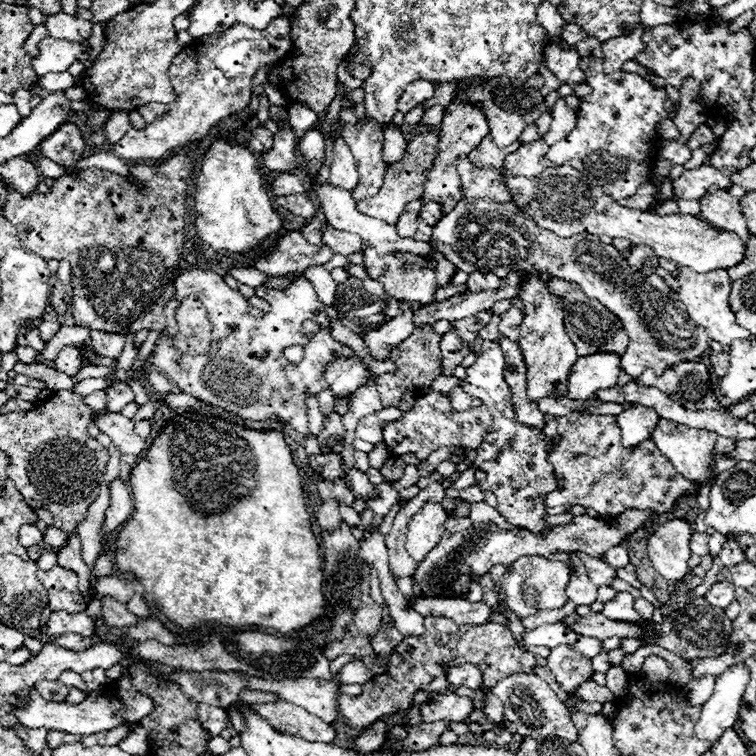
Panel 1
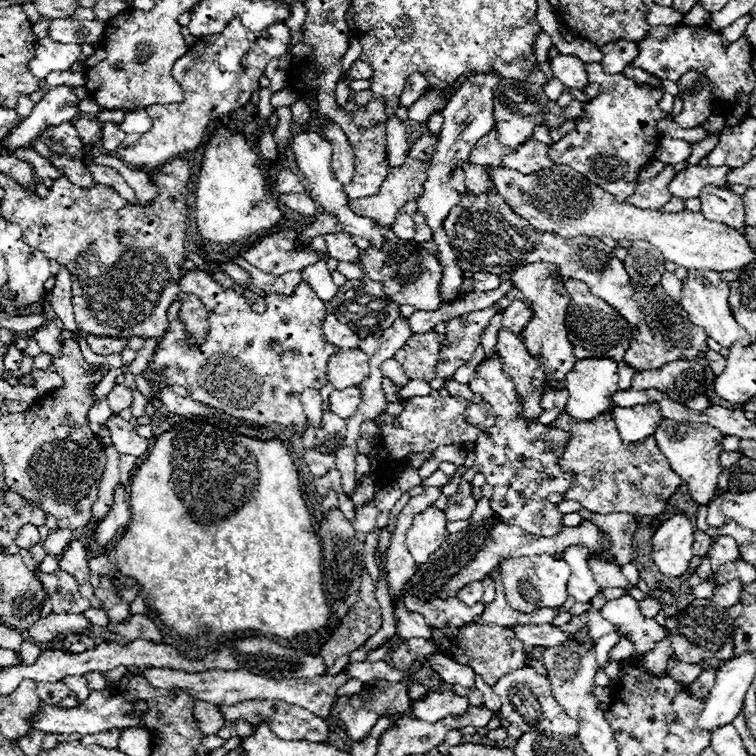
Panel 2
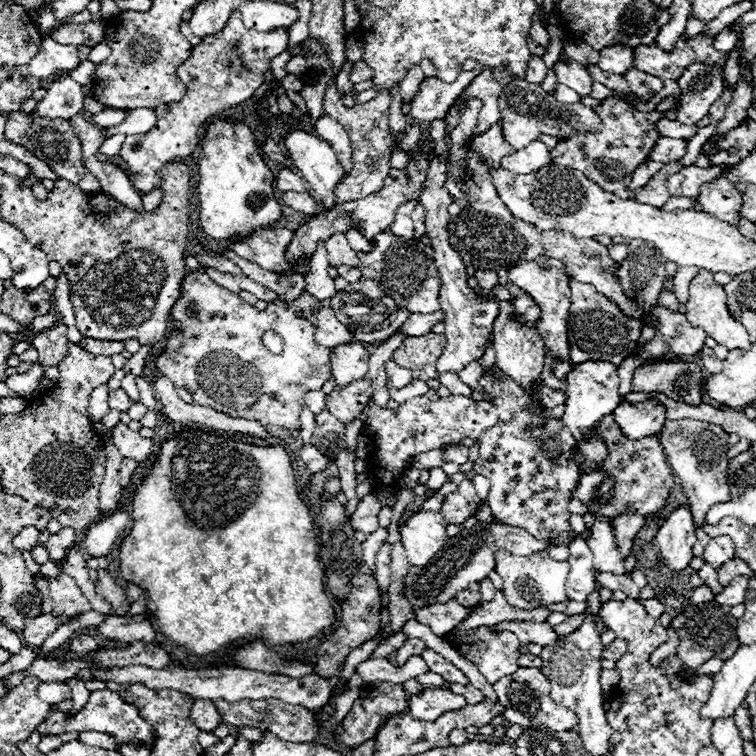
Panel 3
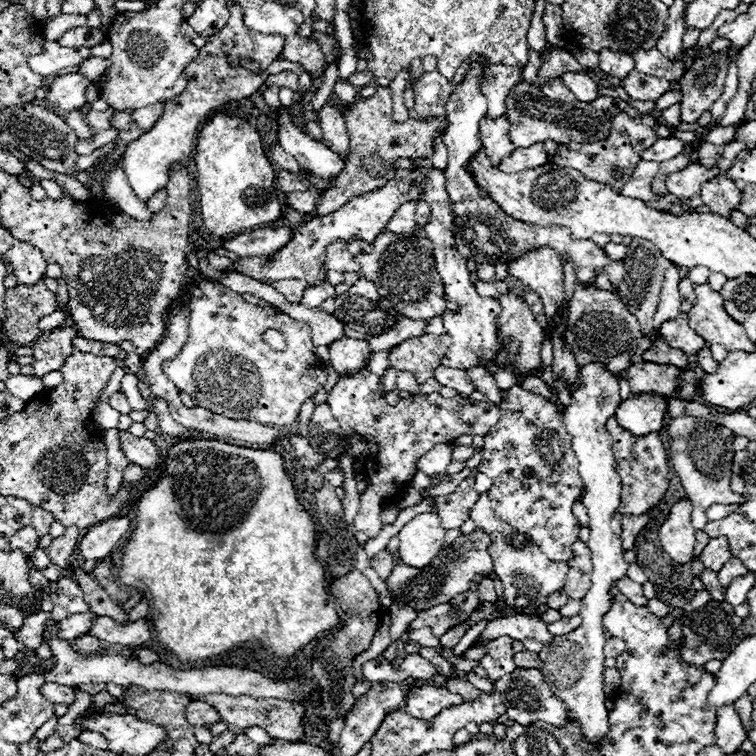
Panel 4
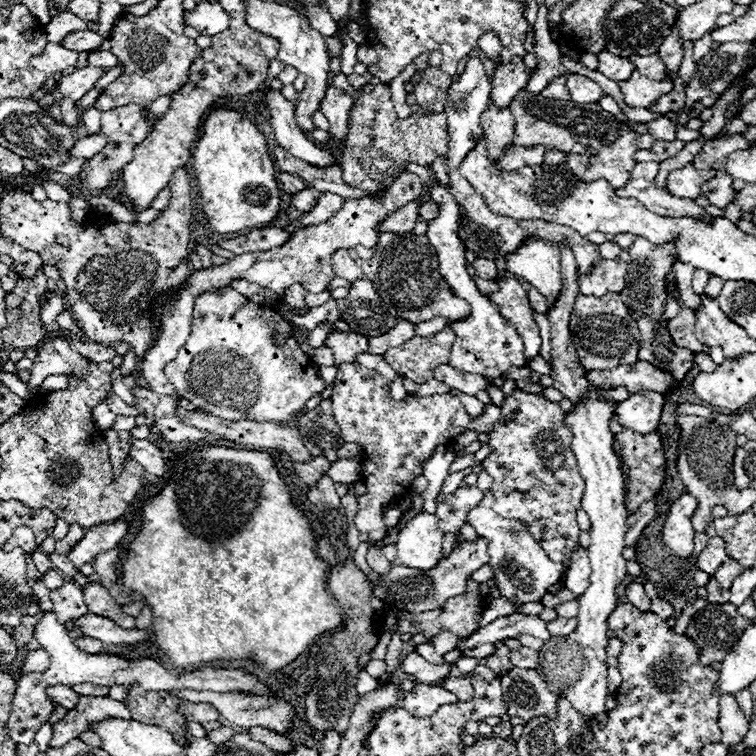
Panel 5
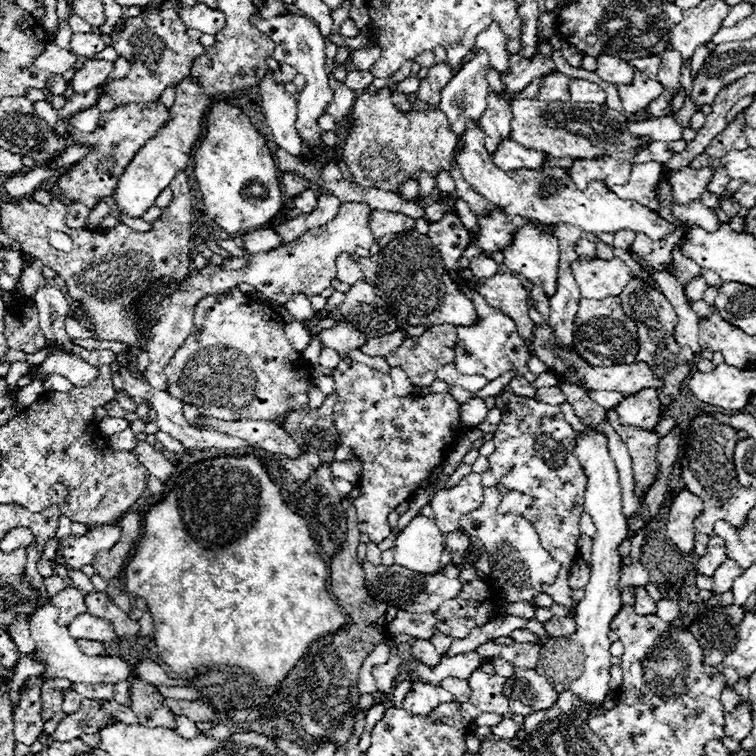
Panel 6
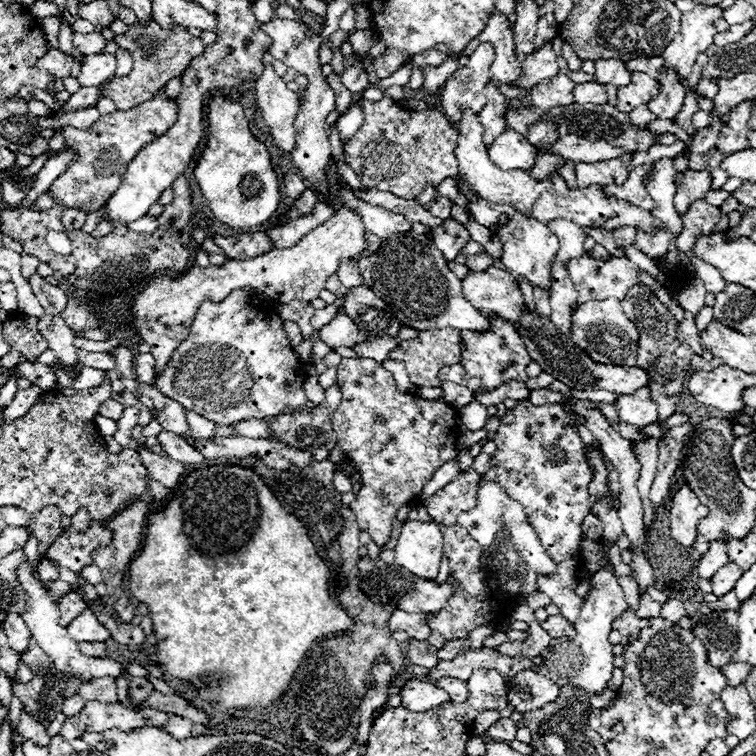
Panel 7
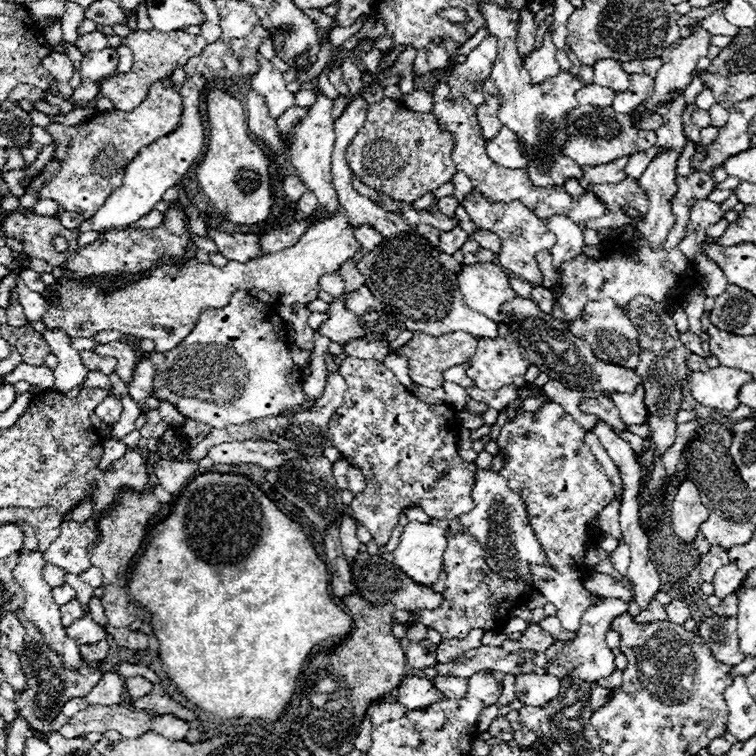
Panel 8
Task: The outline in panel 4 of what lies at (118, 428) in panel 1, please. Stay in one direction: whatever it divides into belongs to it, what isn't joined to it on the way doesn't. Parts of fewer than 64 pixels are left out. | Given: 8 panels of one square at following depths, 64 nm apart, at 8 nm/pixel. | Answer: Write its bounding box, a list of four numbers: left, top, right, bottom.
[120,430,158,470]

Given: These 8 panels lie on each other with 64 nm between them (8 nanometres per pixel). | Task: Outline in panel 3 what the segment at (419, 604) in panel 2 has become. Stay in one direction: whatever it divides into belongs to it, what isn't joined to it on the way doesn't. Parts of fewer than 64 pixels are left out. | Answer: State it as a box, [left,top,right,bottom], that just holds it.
[414,600,474,636]

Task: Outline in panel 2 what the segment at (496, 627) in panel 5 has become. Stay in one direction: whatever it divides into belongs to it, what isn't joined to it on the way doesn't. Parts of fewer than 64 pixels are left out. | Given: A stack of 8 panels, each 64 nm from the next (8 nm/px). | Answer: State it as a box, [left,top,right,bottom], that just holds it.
[510,624,572,648]

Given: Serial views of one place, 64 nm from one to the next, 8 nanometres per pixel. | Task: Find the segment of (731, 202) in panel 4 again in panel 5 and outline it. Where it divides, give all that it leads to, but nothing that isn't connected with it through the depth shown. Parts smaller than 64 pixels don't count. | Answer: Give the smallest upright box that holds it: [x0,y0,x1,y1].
[694,134,748,210]

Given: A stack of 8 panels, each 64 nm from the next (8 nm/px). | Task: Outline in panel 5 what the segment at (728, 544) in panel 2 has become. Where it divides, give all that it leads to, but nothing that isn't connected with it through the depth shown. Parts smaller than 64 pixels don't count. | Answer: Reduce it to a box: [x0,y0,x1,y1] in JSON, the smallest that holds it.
[698,536,728,576]

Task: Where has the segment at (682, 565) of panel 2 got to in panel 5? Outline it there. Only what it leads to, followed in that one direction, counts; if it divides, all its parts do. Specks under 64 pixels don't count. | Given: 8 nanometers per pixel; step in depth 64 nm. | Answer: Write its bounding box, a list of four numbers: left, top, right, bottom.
[662,494,696,558]

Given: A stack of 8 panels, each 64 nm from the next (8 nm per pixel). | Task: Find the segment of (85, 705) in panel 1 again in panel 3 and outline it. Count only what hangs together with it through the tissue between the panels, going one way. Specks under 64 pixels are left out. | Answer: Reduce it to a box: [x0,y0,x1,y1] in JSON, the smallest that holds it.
[38,690,156,746]

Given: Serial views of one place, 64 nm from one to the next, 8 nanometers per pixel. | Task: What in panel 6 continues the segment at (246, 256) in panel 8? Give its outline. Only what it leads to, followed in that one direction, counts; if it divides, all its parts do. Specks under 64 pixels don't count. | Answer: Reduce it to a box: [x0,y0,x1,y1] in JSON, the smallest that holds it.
[216,230,282,256]

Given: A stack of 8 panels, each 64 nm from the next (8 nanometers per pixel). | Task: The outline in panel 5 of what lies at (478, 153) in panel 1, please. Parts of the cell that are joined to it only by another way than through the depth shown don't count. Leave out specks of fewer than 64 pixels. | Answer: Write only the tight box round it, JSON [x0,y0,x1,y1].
[482,106,514,162]

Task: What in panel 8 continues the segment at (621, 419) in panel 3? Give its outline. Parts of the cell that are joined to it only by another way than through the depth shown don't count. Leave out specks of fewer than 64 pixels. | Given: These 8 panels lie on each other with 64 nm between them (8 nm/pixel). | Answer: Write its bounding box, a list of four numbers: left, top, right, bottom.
[610,386,648,424]

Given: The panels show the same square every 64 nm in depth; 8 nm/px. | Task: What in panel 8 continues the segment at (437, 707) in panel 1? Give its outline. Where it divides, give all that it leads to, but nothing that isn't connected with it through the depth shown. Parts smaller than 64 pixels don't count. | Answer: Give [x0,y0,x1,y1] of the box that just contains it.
[396,676,446,710]

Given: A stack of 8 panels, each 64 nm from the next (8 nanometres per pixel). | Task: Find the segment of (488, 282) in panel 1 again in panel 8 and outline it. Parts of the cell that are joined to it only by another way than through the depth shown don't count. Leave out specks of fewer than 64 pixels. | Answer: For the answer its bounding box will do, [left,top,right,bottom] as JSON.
[464,248,496,264]

